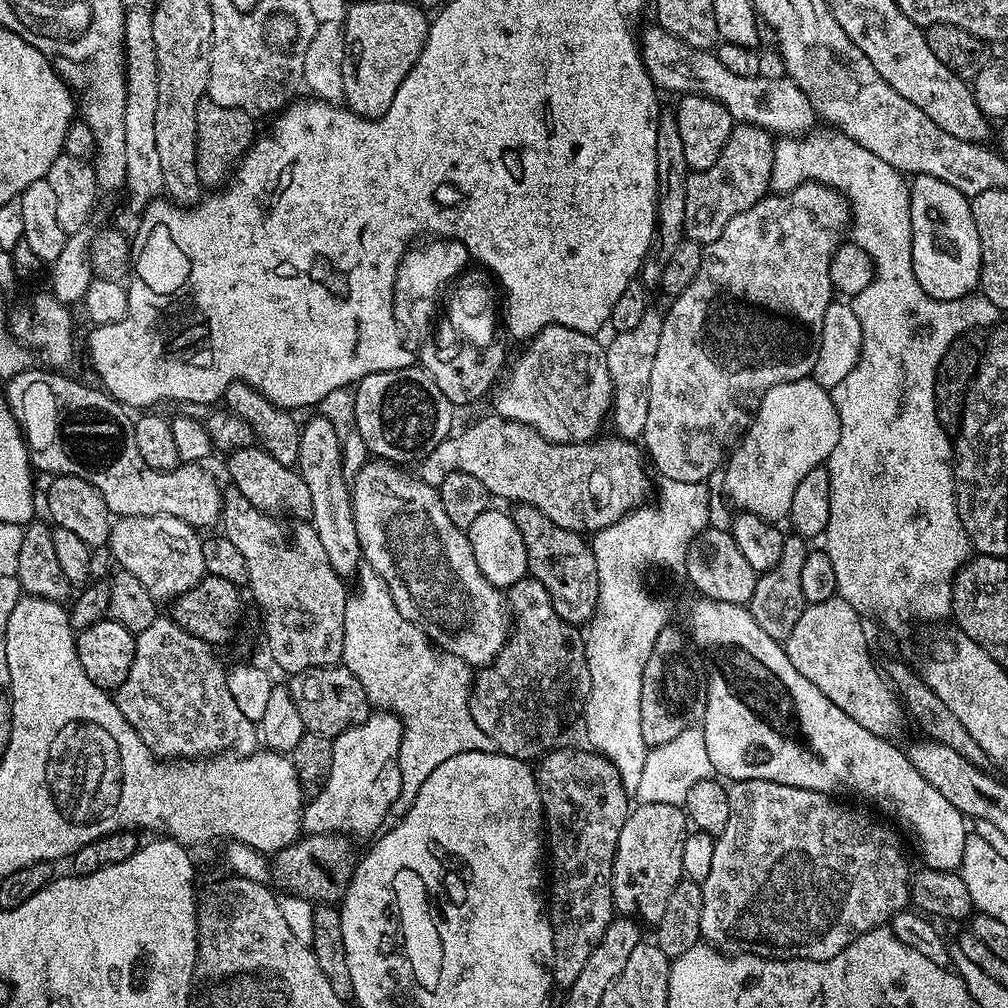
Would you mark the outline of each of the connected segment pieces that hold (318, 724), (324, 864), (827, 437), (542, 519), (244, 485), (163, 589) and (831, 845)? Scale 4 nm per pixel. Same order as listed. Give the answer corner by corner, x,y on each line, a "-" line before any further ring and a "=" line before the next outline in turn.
343,666
331,668
311,668
305,672
295,673
287,681
286,687
297,707
299,717
302,718
305,729
314,734
322,734
335,738
348,728
360,724
370,714
370,701
366,690
362,690
362,682
350,674
350,670
=
308,834
303,838
296,840
290,846
286,846
282,851
275,853
270,860
270,880
277,889
282,889
289,896
300,896
316,904
336,904
343,900
344,891
348,888
348,882
351,880
358,852
348,848
350,844
349,837
343,834
=
811,378
782,382
770,390
762,398
760,408
753,415
752,423
747,432
732,449
723,469
724,488
728,496
737,504
740,512
749,512
763,520
773,522
787,521
790,514
790,501
798,487
798,482
810,474
810,470
821,467
827,461
828,455
838,446
840,419
832,393
827,388
818,386
=
529,504
515,505
511,518
514,526
518,526
518,534
522,534
522,546
526,546
528,571
535,580
542,582
542,586
546,586
554,610
567,624
587,625
596,612
600,597
598,562
591,543
581,533
562,530
562,526
550,522
542,510
=
259,446
242,448
231,453
227,460
231,487
239,490
253,506
258,506
258,510
277,518
293,516
296,522
304,522
311,517
310,489
295,467
282,466
278,458
270,458
270,454
=
121,516
113,523
107,545
113,548
117,565
123,571
134,574
134,578
138,578
138,582
142,582
142,586
146,586
146,590
150,590
150,594
158,602
171,602
186,594
186,590
193,588
206,574
202,558
204,540
201,533
173,516
=
738,780
727,785
730,804
730,816
727,819
725,829
722,830
720,836
715,837
714,858
711,859
710,874
706,875
703,883
700,884
702,890
702,926
700,927
700,935
703,943
711,944
713,948
752,948
752,951
762,952
769,951
774,954
795,955
800,960
829,960
834,958
834,954
838,954
846,946
850,946
850,942
854,942
862,934
866,934
870,930
887,925
892,919
895,912
905,911
910,904
910,867
908,868
908,860
904,857
904,848
900,845
900,840
887,828
884,824
879,824
876,820
871,820
864,812
855,812
852,808
847,808
844,804
839,804
839,799
833,798
827,792
815,792
814,790
806,790
798,786
790,786
782,782
770,782
769,780

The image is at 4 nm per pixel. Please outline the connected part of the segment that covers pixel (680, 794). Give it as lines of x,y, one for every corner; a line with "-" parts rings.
697,726
682,730
674,742
666,742
657,748
649,748
646,762
643,763
642,779
634,793
635,799
642,804
683,805
684,799
696,782
710,779
714,769
710,754
706,750
706,738
703,727

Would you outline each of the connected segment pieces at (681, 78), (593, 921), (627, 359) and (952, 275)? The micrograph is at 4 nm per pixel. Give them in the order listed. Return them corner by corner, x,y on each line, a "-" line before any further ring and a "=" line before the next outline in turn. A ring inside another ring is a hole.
651,27
639,33
638,43
642,62
657,89
664,91
665,88
675,94
709,96
731,114
733,121
763,128
780,138
795,138
813,131
815,124
812,123
818,120
816,111
812,108
810,98
806,98
804,91
793,80
775,80
767,74
741,78
722,66
715,51
681,44
674,34
664,28
=
559,748
549,751
535,765
534,771
544,807
546,852
550,860
552,856
550,891
546,896
548,921
552,924
554,934
554,958
550,971
553,985
557,989
567,990
574,978
578,978
582,966
586,966
590,954
594,954
594,946
598,946
602,934
606,934
614,919
612,867
618,834
622,834
622,826
630,811
630,793
622,786
620,772
607,755
583,752
580,748
=
649,310
647,314
642,318
642,322
638,322
638,326
634,326
634,330
626,330
625,332
617,332
611,338
612,341
607,341
604,357
606,358
606,370
610,370
610,382
612,383
612,406
610,409
610,428
612,428
617,437
635,441
637,438
643,437
644,427
646,426
646,409
650,407
650,374
654,367
654,354
658,354
658,338
662,338
662,322
664,321
663,315
656,310
=
912,176
908,185
908,193
910,194
910,226
912,227
912,269
914,270
914,278
918,278
918,286
922,286
922,290
926,290
926,294
935,300
961,300
964,296
973,295
980,287
982,250
978,242
978,226
974,226
974,214
969,197
954,190
954,186
950,186
950,182
942,182
942,178
934,178
933,176

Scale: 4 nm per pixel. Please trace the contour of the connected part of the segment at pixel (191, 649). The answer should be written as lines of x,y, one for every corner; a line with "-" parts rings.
158,618
146,626
146,630
135,633
136,649
134,662
130,666
130,674
126,674
126,682
115,689
114,699
118,710
134,726
134,730
142,738
147,748
165,761
194,760
207,758
217,754
236,753
249,756
258,748
258,728
253,721
238,710
234,697
230,695
228,674
225,665
216,664
213,645
202,638
194,638
182,626
178,626
170,618

